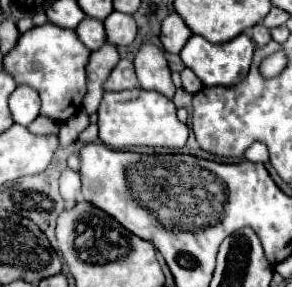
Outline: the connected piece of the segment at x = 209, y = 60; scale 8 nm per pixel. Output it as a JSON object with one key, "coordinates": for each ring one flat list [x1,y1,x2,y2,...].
{"coordinates":[[241,33,239,37,235,37,227,43,221,43,221,45,209,43,205,37,193,35,187,41,187,45,181,49,181,59,203,81,203,85,235,85,247,75,251,57,253,57,253,49,255,49,255,45,245,33]]}

